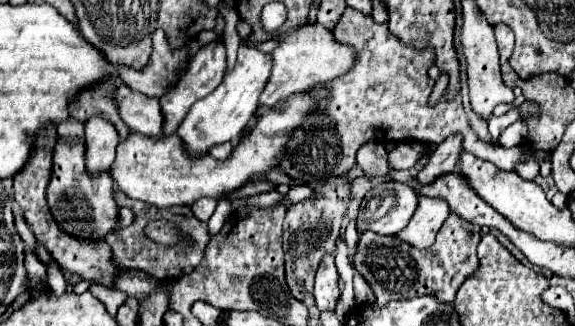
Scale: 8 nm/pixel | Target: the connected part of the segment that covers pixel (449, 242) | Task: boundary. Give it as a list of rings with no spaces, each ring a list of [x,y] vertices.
[[[449,215],[439,229],[435,243],[425,249],[425,253],[409,245],[401,245],[395,237],[381,237],[377,233],[365,231],[359,239],[353,265],[365,277],[365,281],[369,281],[379,307],[385,307],[393,299],[411,299],[415,295],[433,295],[439,303],[453,303],[459,287],[479,267],[475,253],[481,239],[479,231],[481,227],[469,225],[461,221],[461,217]]]

